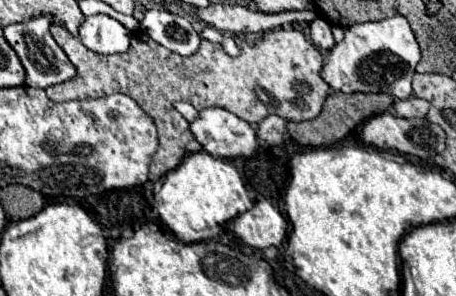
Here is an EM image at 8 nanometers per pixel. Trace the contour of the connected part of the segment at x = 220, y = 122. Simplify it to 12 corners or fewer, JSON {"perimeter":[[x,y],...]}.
{"perimeter":[[221,107],[189,129],[213,157],[249,157],[255,129]]}

